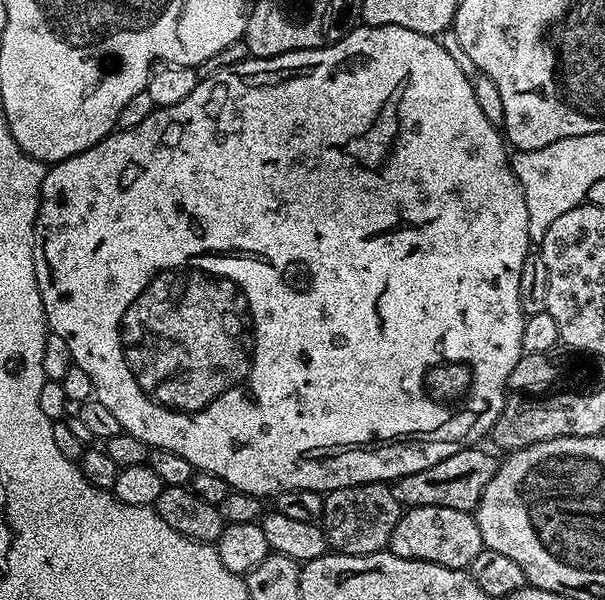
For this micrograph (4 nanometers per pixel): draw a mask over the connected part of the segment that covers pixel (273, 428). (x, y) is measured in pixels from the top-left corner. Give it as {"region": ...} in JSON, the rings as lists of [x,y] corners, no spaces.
{"region":[[[365,25],[365,26],[364,26],[364,27],[353,27],[353,28],[350,28],[350,30],[349,30],[349,32],[348,32],[348,33],[346,33],[346,34],[345,34],[345,36],[343,36],[343,37],[340,37],[340,38],[339,38],[339,40],[337,40],[337,41],[333,41],[333,42],[332,42],[332,43],[330,43],[330,45],[324,45],[324,46],[323,46],[323,47],[319,47],[319,48],[318,48],[318,49],[296,49],[296,50],[295,50],[295,51],[291,51],[291,52],[290,52],[290,53],[284,53],[284,54],[283,54],[283,55],[279,55],[279,56],[278,56],[278,57],[254,57],[254,58],[252,58],[252,59],[250,59],[250,60],[247,60],[247,61],[240,61],[240,62],[239,62],[239,63],[235,63],[235,64],[234,64],[234,65],[232,65],[232,66],[231,66],[231,67],[223,67],[223,68],[222,68],[222,69],[220,69],[220,71],[218,71],[218,73],[216,73],[216,74],[215,74],[215,75],[211,75],[211,76],[210,76],[210,77],[203,77],[203,78],[200,78],[200,80],[198,80],[198,82],[197,82],[197,86],[196,86],[196,87],[195,87],[195,91],[191,91],[191,95],[187,95],[187,99],[183,99],[183,100],[182,100],[182,101],[181,101],[181,102],[180,102],[180,103],[175,103],[175,104],[174,104],[174,105],[172,105],[172,106],[171,106],[171,107],[157,107],[157,108],[154,108],[154,110],[153,110],[153,113],[152,113],[152,114],[151,114],[151,115],[147,115],[147,119],[143,119],[143,123],[139,123],[139,127],[131,127],[131,128],[130,128],[130,129],[122,129],[122,130],[120,130],[120,131],[114,131],[114,132],[112,132],[112,133],[110,133],[110,134],[109,134],[109,136],[108,136],[108,137],[104,137],[104,138],[103,138],[103,140],[101,140],[101,141],[100,141],[100,142],[99,142],[99,143],[95,143],[95,144],[94,144],[94,145],[92,145],[92,146],[91,146],[91,147],[87,147],[87,151],[83,151],[83,152],[82,152],[82,153],[80,153],[80,154],[79,154],[79,155],[71,155],[71,156],[70,156],[70,157],[68,157],[68,158],[67,158],[67,159],[63,159],[63,160],[62,160],[62,161],[59,161],[59,162],[56,162],[56,163],[53,163],[53,164],[50,164],[50,165],[49,165],[49,166],[48,166],[48,168],[46,168],[46,171],[45,171],[45,178],[44,178],[44,179],[43,179],[43,183],[42,183],[42,184],[41,184],[41,201],[40,201],[40,203],[38,203],[38,204],[37,204],[37,221],[36,221],[36,222],[35,222],[35,224],[33,224],[33,230],[34,230],[34,231],[35,231],[35,279],[36,279],[36,280],[37,280],[37,282],[38,282],[38,283],[39,283],[39,295],[40,295],[40,296],[41,296],[41,298],[42,298],[42,299],[43,299],[43,307],[44,307],[44,308],[45,308],[45,324],[46,324],[46,326],[47,326],[47,329],[48,329],[48,332],[50,332],[50,333],[54,333],[54,334],[55,334],[55,335],[60,335],[60,337],[61,337],[61,338],[62,338],[62,339],[63,339],[63,340],[64,340],[64,341],[66,341],[66,342],[67,342],[67,348],[68,348],[68,349],[69,349],[69,350],[70,350],[70,351],[71,351],[71,355],[72,355],[72,356],[73,356],[73,363],[74,363],[74,364],[75,364],[75,365],[78,365],[78,366],[79,366],[79,367],[83,367],[83,371],[87,371],[87,375],[91,375],[91,383],[92,383],[92,384],[93,384],[93,391],[94,391],[94,394],[95,394],[95,397],[96,397],[96,400],[98,400],[98,401],[101,401],[101,402],[102,402],[102,403],[103,403],[103,407],[108,407],[108,408],[109,408],[109,410],[111,410],[111,412],[113,412],[113,413],[114,413],[114,414],[115,414],[115,419],[119,419],[119,423],[120,423],[120,424],[121,424],[121,428],[122,428],[122,430],[124,430],[124,432],[126,432],[126,433],[130,433],[130,434],[131,434],[131,435],[135,435],[135,439],[143,439],[143,443],[147,443],[147,444],[148,444],[148,445],[149,445],[149,446],[151,446],[151,447],[152,447],[152,448],[154,448],[154,449],[166,449],[166,450],[167,450],[167,451],[175,451],[175,455],[183,455],[183,459],[187,459],[187,463],[191,463],[191,464],[192,464],[192,465],[193,465],[193,467],[194,467],[194,470],[197,470],[197,471],[200,471],[200,472],[202,472],[202,473],[210,473],[210,474],[211,474],[211,475],[219,475],[219,479],[227,479],[227,483],[228,483],[228,484],[229,484],[229,487],[230,487],[230,490],[233,490],[233,491],[236,491],[236,492],[239,492],[239,493],[250,493],[250,494],[251,494],[251,495],[255,495],[255,496],[256,496],[256,497],[259,497],[259,498],[262,498],[262,499],[268,499],[268,497],[269,497],[269,496],[270,496],[270,497],[269,497],[269,498],[272,498],[272,497],[273,497],[273,496],[274,496],[274,495],[276,495],[276,494],[278,494],[278,493],[280,493],[280,492],[281,492],[281,490],[283,490],[283,489],[320,489],[320,490],[322,490],[322,491],[328,491],[328,490],[330,490],[330,489],[342,489],[342,488],[343,488],[343,487],[351,487],[351,486],[352,486],[352,485],[366,485],[366,484],[367,484],[367,483],[371,483],[371,482],[372,482],[372,481],[383,481],[383,482],[386,482],[386,483],[393,483],[393,482],[396,482],[396,480],[397,480],[397,478],[399,478],[399,477],[406,477],[406,476],[407,476],[407,475],[411,475],[411,474],[412,474],[412,473],[414,473],[414,472],[415,472],[415,471],[423,471],[423,470],[424,470],[424,469],[426,469],[426,468],[427,468],[427,467],[431,467],[431,466],[432,466],[432,465],[434,465],[434,464],[435,464],[435,463],[439,463],[439,459],[447,459],[447,455],[455,455],[455,454],[456,454],[456,453],[458,453],[458,452],[459,452],[459,451],[463,451],[463,450],[464,450],[464,449],[468,449],[468,448],[470,448],[470,447],[473,447],[473,446],[476,446],[476,445],[477,445],[477,444],[478,444],[478,442],[480,442],[480,441],[477,441],[477,440],[479,440],[479,439],[480,439],[480,437],[481,437],[481,436],[483,436],[483,435],[484,435],[484,433],[485,433],[485,436],[486,436],[486,434],[488,434],[488,433],[489,433],[489,432],[490,432],[490,430],[492,430],[492,428],[493,428],[493,425],[494,425],[494,424],[495,424],[495,423],[496,423],[496,421],[497,421],[497,420],[498,420],[498,419],[499,419],[499,415],[500,415],[500,414],[501,414],[501,412],[502,412],[502,411],[503,411],[503,407],[504,407],[504,406],[505,406],[505,399],[506,399],[506,396],[507,396],[507,386],[508,386],[508,383],[509,383],[509,376],[510,376],[510,375],[511,375],[511,371],[515,371],[515,363],[519,363],[519,359],[520,359],[520,358],[521,358],[521,354],[522,354],[522,351],[521,351],[521,348],[522,348],[522,347],[523,347],[523,327],[524,327],[524,326],[525,326],[525,318],[526,318],[526,314],[524,314],[524,313],[522,313],[522,312],[521,312],[521,304],[520,304],[520,303],[519,303],[519,275],[523,275],[523,263],[524,263],[524,262],[525,262],[525,258],[526,258],[526,257],[528,257],[528,256],[530,256],[530,253],[531,253],[531,249],[529,249],[529,248],[531,248],[531,242],[530,242],[530,239],[529,239],[529,232],[528,232],[528,231],[527,231],[527,223],[528,223],[528,222],[529,222],[529,220],[528,220],[528,219],[527,219],[527,199],[526,199],[526,198],[525,198],[525,196],[524,196],[524,195],[523,195],[523,187],[519,187],[519,183],[518,183],[518,182],[517,182],[517,180],[516,180],[516,179],[515,179],[515,175],[514,175],[514,174],[513,174],[513,171],[512,171],[512,168],[511,168],[511,157],[510,157],[510,154],[509,154],[509,153],[508,153],[508,152],[507,152],[507,153],[506,153],[506,154],[505,154],[505,149],[506,149],[506,150],[507,150],[507,145],[506,145],[506,142],[505,142],[505,141],[504,141],[504,140],[503,140],[503,133],[502,133],[502,130],[501,130],[501,129],[500,129],[500,128],[498,128],[498,126],[495,126],[495,125],[492,125],[492,124],[491,124],[491,123],[487,123],[487,118],[486,118],[486,117],[485,117],[485,116],[483,116],[483,110],[482,110],[482,109],[481,109],[481,108],[480,108],[480,107],[479,107],[479,103],[478,103],[478,101],[477,101],[477,100],[475,100],[475,91],[474,91],[474,90],[473,90],[473,82],[472,82],[472,80],[471,80],[471,77],[470,77],[470,74],[468,74],[468,73],[464,73],[464,72],[463,72],[463,71],[459,71],[459,63],[455,63],[455,59],[451,59],[451,55],[450,55],[450,54],[449,54],[449,53],[448,53],[448,51],[446,51],[446,49],[445,49],[445,48],[443,48],[443,46],[441,46],[441,42],[440,42],[440,40],[438,40],[438,38],[437,38],[437,37],[428,37],[428,36],[427,36],[427,35],[423,35],[423,34],[422,34],[422,33],[420,33],[420,32],[419,32],[419,31],[411,31],[411,30],[410,30],[410,29],[408,29],[408,28],[407,28],[407,27],[395,27],[395,26],[394,26],[394,25]]]}

